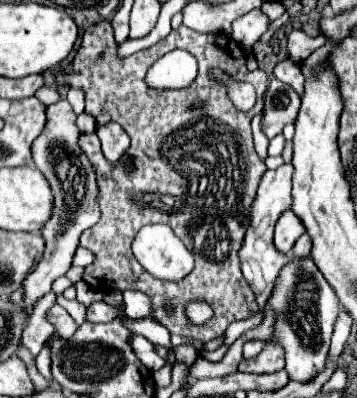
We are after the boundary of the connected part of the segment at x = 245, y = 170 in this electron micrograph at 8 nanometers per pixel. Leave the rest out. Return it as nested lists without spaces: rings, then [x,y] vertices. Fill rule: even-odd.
[[[101,20],[93,24],[91,28],[85,30],[81,48],[73,62],[65,66],[61,72],[55,74],[55,82],[59,86],[69,86],[69,88],[79,88],[85,94],[85,112],[95,118],[95,124],[107,124],[107,122],[117,122],[121,124],[127,134],[131,134],[131,146],[125,156],[121,156],[117,162],[109,162],[99,146],[99,138],[95,132],[91,134],[81,134],[79,136],[79,148],[83,154],[89,156],[95,172],[97,172],[97,184],[99,184],[99,206],[101,206],[101,220],[97,226],[89,228],[81,236],[81,246],[89,248],[95,256],[95,260],[85,268],[83,280],[99,290],[99,292],[109,292],[109,290],[139,290],[151,296],[153,308],[163,312],[163,318],[159,320],[163,326],[167,326],[169,332],[185,336],[185,338],[195,338],[199,342],[209,342],[215,336],[223,334],[225,328],[235,322],[251,316],[257,312],[257,302],[255,296],[245,282],[237,258],[237,250],[241,248],[243,236],[245,236],[245,226],[249,222],[249,208],[255,198],[257,184],[261,180],[261,174],[267,170],[263,160],[255,154],[253,150],[253,138],[251,138],[251,120],[255,114],[263,110],[263,92],[267,88],[267,76],[263,70],[247,70],[247,60],[241,54],[239,58],[233,58],[231,52],[223,46],[219,46],[215,40],[231,40],[223,38],[219,34],[201,34],[195,32],[187,26],[179,26],[173,30],[165,40],[159,44],[137,52],[133,56],[121,58],[117,56],[117,42],[113,36],[113,26],[109,20]],[[183,48],[191,52],[199,60],[199,74],[195,82],[189,88],[183,90],[153,90],[145,84],[145,74],[149,66],[161,58],[163,54]],[[211,68],[223,68],[237,80],[249,82],[257,90],[257,102],[249,112],[237,110],[231,100],[227,98],[227,92],[223,86],[213,82],[209,78]],[[145,224],[167,224],[171,230],[183,240],[183,244],[195,254],[195,270],[187,276],[187,280],[181,282],[159,282],[153,278],[143,266],[135,260],[131,252],[131,242],[133,236],[139,232],[141,226]],[[187,300],[207,300],[213,308],[213,318],[205,322],[203,326],[193,326],[185,318],[183,304]],[[165,306],[171,306],[167,310]]]

